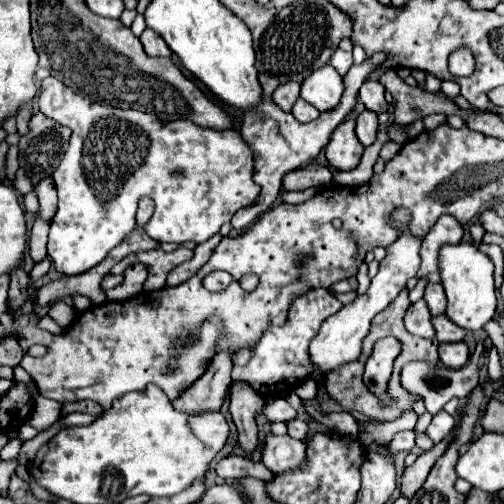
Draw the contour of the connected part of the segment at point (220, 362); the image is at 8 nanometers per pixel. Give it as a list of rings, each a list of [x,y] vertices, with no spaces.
[[[221,350],[201,376],[183,396],[173,402],[173,408],[185,414],[217,412],[231,386],[231,354]]]

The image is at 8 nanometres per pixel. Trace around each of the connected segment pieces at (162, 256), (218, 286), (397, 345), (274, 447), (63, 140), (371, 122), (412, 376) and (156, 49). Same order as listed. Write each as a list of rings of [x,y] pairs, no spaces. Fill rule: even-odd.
[[[177,248],[175,252],[163,252],[163,250],[147,250],[147,252],[137,252],[127,258],[123,258],[119,264],[111,268],[111,274],[123,274],[123,270],[131,264],[143,262],[149,266],[149,278],[145,282],[145,290],[161,290],[165,288],[165,278],[171,272],[171,268],[179,266],[181,262],[189,260],[193,252],[189,248]]]
[[[214,271],[203,279],[203,285],[212,292],[220,292],[229,286],[232,276],[225,271]]]
[[[383,338],[375,344],[373,354],[369,356],[369,360],[365,364],[363,382],[365,382],[367,390],[371,394],[375,394],[387,408],[393,404],[387,384],[389,384],[389,378],[393,372],[393,360],[395,360],[395,356],[399,356],[399,352],[401,352],[401,340]],[[379,372],[381,372],[381,380],[379,380]]]
[[[269,434],[263,448],[263,464],[275,472],[287,472],[297,470],[305,466],[307,462],[307,446],[301,440],[295,440],[291,436],[275,436]]]
[[[41,112],[33,114],[27,136],[19,140],[19,164],[35,184],[59,166],[69,144],[69,134],[67,126],[49,120]]]
[[[363,110],[357,118],[357,138],[363,146],[371,146],[377,138],[377,114],[371,110]]]
[[[479,341],[471,356],[471,362],[459,370],[451,370],[451,368],[443,366],[441,362],[435,368],[431,368],[429,364],[407,364],[401,372],[401,382],[409,392],[423,398],[425,408],[443,408],[453,396],[463,400],[469,396],[469,392],[475,388],[475,384],[479,384],[479,357],[484,348],[484,341]]]
[[[145,28],[143,34],[139,36],[139,40],[141,40],[141,44],[149,56],[171,56],[169,46],[165,44],[165,40],[155,30]]]

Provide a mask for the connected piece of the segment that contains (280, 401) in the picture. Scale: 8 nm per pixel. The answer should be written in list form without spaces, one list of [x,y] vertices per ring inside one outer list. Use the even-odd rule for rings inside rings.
[[[282,397],[270,402],[263,414],[271,422],[285,422],[297,416],[296,410]]]

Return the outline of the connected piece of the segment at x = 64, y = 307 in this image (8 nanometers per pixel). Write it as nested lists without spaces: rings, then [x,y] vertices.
[[[59,300],[55,302],[55,304],[51,304],[51,308],[49,308],[49,316],[51,316],[61,328],[67,328],[67,326],[70,326],[74,320],[74,307]]]

